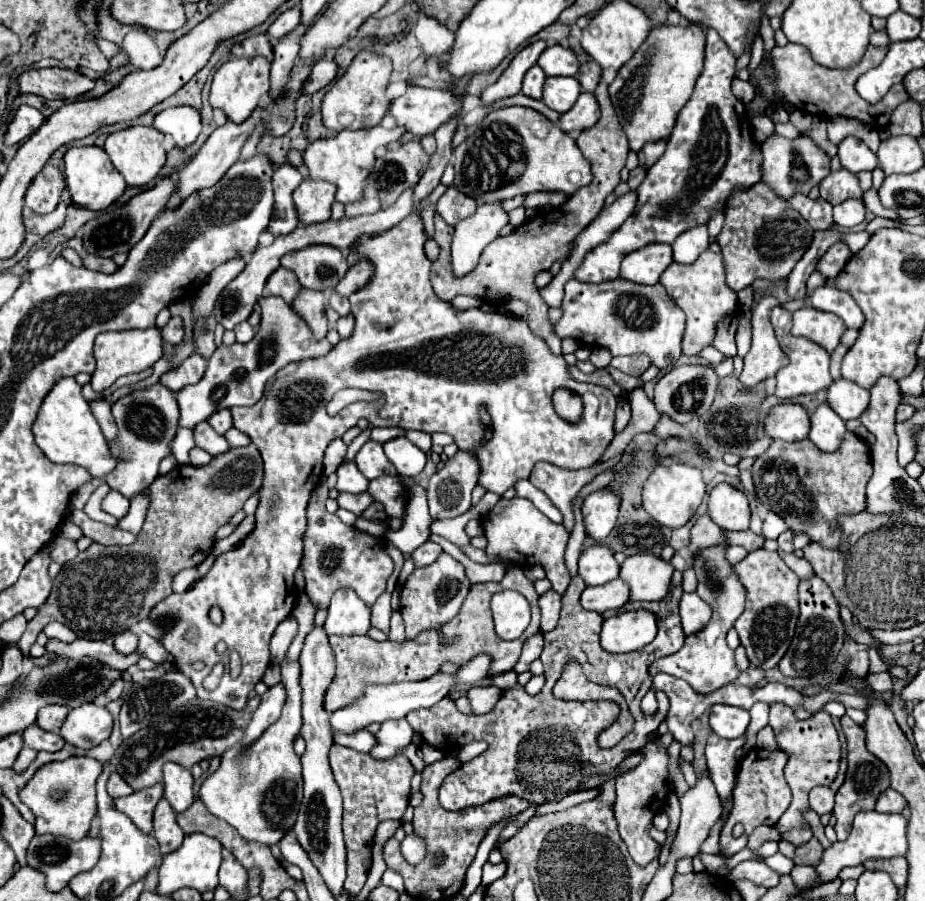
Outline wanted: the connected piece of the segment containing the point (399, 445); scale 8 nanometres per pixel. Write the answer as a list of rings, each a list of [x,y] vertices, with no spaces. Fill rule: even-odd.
[[[398,437],[384,443],[384,451],[400,475],[416,477],[426,465],[426,453],[420,451],[406,437]]]

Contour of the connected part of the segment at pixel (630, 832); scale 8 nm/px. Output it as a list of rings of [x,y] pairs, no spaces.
[[[658,739],[650,741],[650,745],[646,745],[646,749],[638,751],[638,753],[644,757],[642,763],[634,771],[628,771],[628,773],[624,773],[616,779],[616,795],[618,797],[616,797],[616,803],[614,803],[614,813],[616,813],[620,837],[624,839],[632,859],[636,861],[636,865],[646,867],[650,861],[658,859],[658,851],[662,849],[660,843],[656,843],[654,839],[648,837],[646,829],[652,823],[656,811],[666,805],[666,797],[668,797],[668,755],[666,755],[666,749],[658,747]]]

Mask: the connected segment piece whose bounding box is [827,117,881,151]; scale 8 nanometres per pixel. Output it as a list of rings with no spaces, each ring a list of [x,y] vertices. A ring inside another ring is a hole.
[[[834,117],[827,119],[827,134],[828,139],[834,145],[840,145],[842,139],[846,137],[856,137],[860,141],[864,141],[872,151],[879,149],[881,139],[877,129],[872,129],[860,121],[846,117]]]

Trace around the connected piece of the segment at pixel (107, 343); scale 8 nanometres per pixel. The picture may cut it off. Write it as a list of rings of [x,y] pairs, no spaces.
[[[148,327],[144,331],[106,331],[96,337],[94,345],[94,357],[96,357],[96,371],[92,373],[92,389],[94,391],[106,391],[118,377],[140,373],[144,369],[154,367],[154,363],[162,357],[162,335],[160,329]]]

